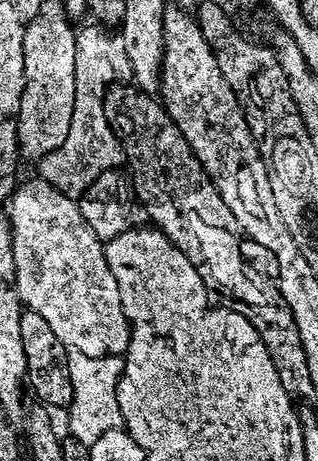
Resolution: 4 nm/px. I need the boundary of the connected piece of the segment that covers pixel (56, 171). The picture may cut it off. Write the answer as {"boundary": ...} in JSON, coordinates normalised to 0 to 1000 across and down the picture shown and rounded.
{"boundary":[[[280,50],[239,72],[233,106],[233,236],[214,293],[189,321],[148,334],[129,347],[129,377],[154,397],[198,414],[245,419],[289,397],[296,384],[327,371],[374,364],[390,349],[384,323],[327,252],[324,210],[336,191],[362,176],[399,174],[409,161],[403,124],[368,74],[333,65],[318,52]]]}

